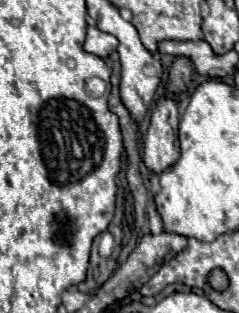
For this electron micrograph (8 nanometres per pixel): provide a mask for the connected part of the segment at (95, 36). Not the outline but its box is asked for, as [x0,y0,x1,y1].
[84,26,118,58]

